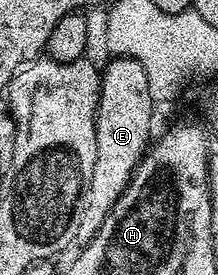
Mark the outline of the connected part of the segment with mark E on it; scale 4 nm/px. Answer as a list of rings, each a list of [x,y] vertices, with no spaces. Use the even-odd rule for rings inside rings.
[[[119,56],[110,61],[109,65],[104,65],[101,74],[101,97],[95,122],[97,157],[83,202],[83,218],[79,222],[76,239],[76,243],[81,246],[91,243],[117,199],[129,187],[129,177],[138,162],[148,153],[151,137],[154,135],[155,101],[143,66],[139,66],[139,62],[135,62],[130,56]]]

